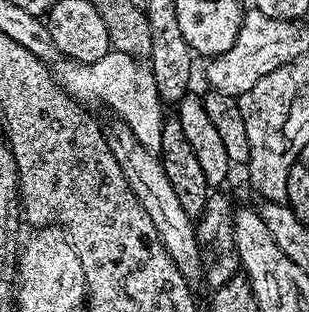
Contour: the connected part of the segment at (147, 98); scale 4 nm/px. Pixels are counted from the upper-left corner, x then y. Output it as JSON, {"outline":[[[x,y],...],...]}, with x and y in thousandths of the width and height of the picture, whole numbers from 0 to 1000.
{"outline":[[[359,157],[333,183],[320,183],[320,196],[188,196],[168,205],[165,224],[184,266],[227,311],[246,321],[317,317],[320,327],[343,330],[476,481],[505,487],[518,474],[540,369],[537,359],[521,359],[528,333],[495,256],[495,231],[453,186]]]}

